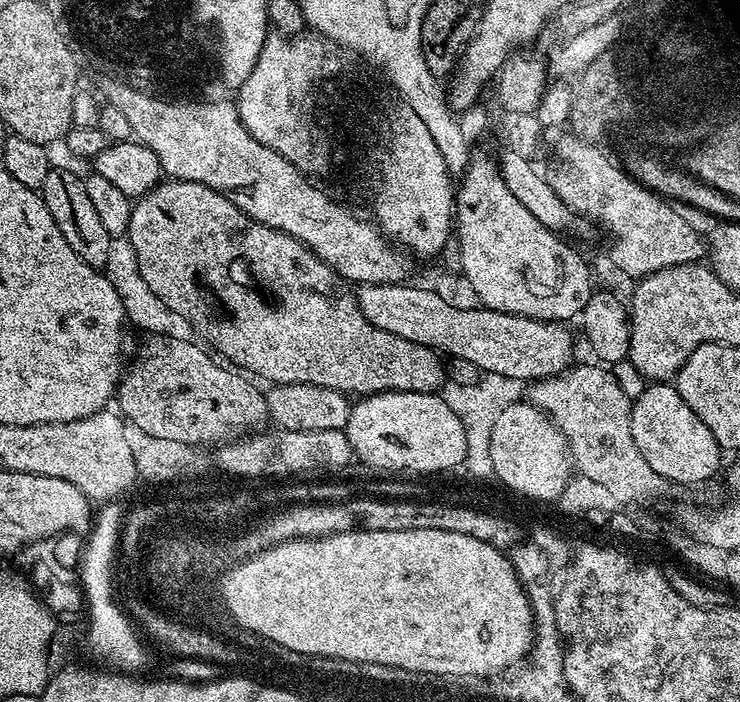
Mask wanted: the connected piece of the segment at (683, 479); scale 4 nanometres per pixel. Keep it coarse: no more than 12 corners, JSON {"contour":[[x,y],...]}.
{"contour":[[668,382],[631,401],[630,430],[669,485],[704,484],[722,449]]}

